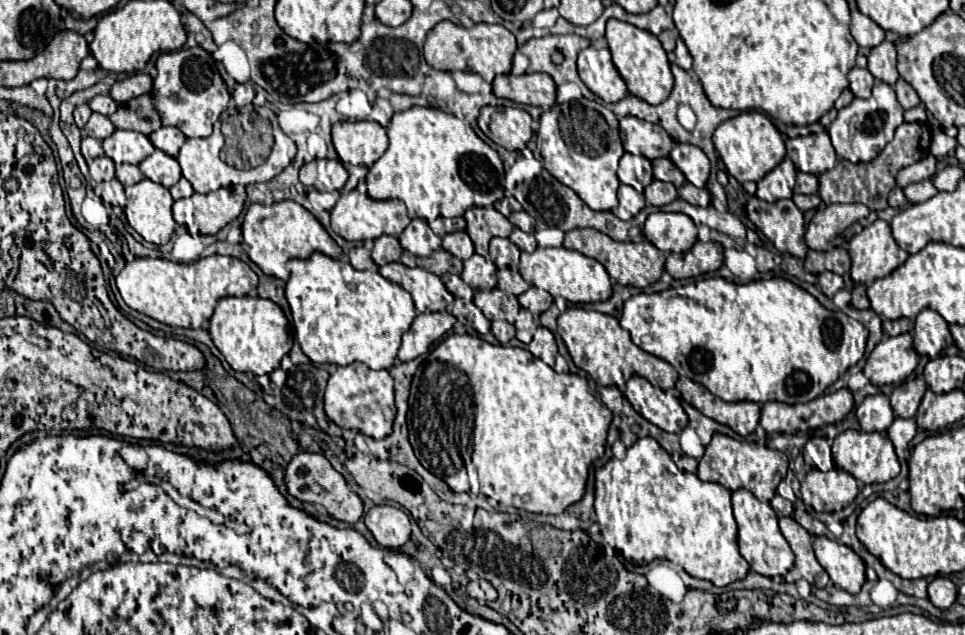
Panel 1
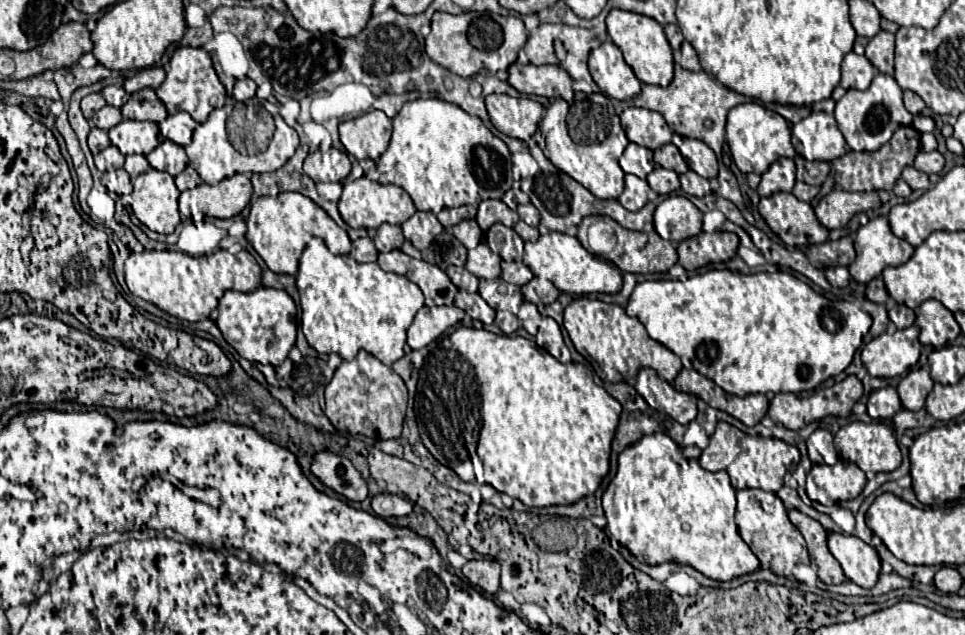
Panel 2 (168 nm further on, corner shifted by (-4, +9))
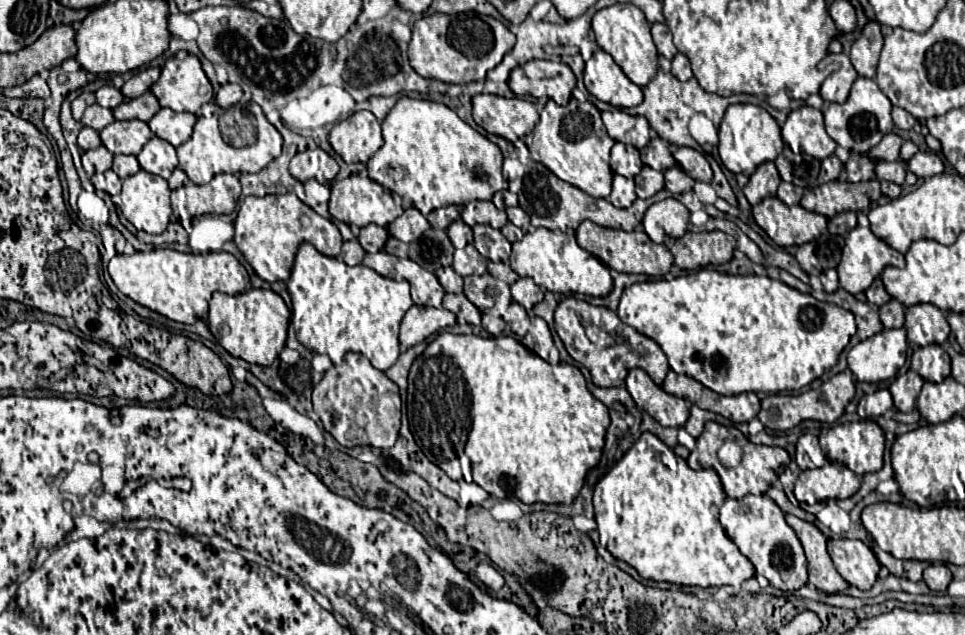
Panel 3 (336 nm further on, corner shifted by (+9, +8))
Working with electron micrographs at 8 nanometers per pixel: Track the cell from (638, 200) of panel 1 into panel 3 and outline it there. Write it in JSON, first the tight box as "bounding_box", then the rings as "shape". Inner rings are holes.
{"bounding_box":[608,175,636,207],"shape":[[[614,175],[614,185],[612,185],[612,193],[608,195],[608,201],[614,207],[630,207],[636,201],[636,193],[634,193],[634,181],[626,179],[622,175]]]}

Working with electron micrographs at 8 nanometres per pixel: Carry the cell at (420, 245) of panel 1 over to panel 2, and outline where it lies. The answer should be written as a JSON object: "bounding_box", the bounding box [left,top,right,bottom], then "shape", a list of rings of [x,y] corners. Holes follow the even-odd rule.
{"bounding_box":[401,212,443,250],"shape":[[[415,212],[407,222],[401,224],[403,236],[417,248],[425,250],[435,236],[443,232],[443,226],[433,212]]]}

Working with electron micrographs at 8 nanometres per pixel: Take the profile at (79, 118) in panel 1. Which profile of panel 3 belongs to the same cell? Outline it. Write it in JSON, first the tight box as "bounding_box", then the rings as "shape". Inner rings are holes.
{"bounding_box":[72,93,96,121],"shape":[[[80,93],[80,95],[72,101],[72,115],[74,115],[74,119],[78,121],[78,119],[82,117],[84,109],[86,109],[88,105],[94,105],[94,103],[96,103],[94,93]]]}

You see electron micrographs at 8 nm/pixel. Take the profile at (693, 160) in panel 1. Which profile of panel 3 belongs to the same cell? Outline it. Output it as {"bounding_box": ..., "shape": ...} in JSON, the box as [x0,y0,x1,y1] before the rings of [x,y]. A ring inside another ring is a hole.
{"bounding_box":[674,147,712,183],"shape":[[[678,147],[674,151],[674,159],[678,161],[678,165],[694,179],[694,181],[704,181],[710,183],[712,181],[712,169],[710,163],[706,161],[706,157],[690,147]]]}

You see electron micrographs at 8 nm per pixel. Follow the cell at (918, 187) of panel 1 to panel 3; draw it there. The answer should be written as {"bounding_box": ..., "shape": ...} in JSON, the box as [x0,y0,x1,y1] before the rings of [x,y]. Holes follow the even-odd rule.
{"bounding_box":[874,161,906,185],"shape":[[[898,161],[894,163],[878,163],[878,167],[874,167],[874,173],[876,173],[876,179],[884,179],[884,181],[892,181],[892,183],[898,183],[902,185],[904,183],[904,177],[906,177],[906,167]]]}

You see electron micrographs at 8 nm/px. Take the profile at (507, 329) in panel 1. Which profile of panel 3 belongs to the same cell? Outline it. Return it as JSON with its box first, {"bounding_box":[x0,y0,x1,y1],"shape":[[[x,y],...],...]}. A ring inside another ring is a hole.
{"bounding_box":[482,315,506,335],"shape":[[[482,315],[482,327],[490,333],[490,335],[500,335],[502,331],[504,331],[504,327],[506,327],[506,323],[504,323],[504,319],[502,317],[498,317],[498,315]]]}

